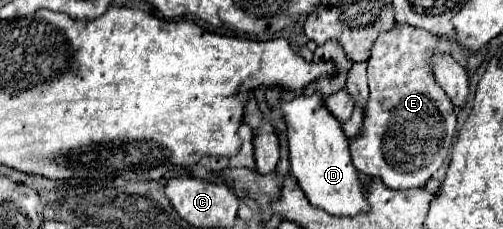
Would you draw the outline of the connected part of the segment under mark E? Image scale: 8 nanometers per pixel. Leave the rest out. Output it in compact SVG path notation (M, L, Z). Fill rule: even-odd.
M396 24L392 30L380 32L368 58L370 98L360 124L360 132L350 138L350 156L358 172L382 178L382 182L392 190L410 190L424 186L430 176L444 164L452 144L452 136L456 130L456 112L450 98L436 82L434 70L430 68L432 56L436 54L450 54L450 42L426 30L408 24Z

